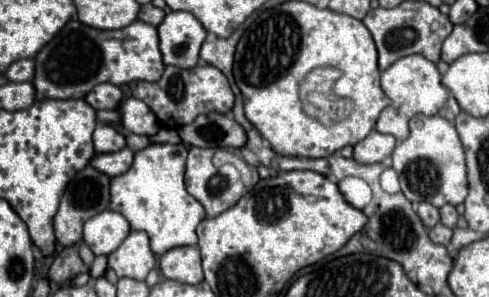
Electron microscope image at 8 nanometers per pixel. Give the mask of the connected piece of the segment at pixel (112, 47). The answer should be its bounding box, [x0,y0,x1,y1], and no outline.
[35,18,163,98]

